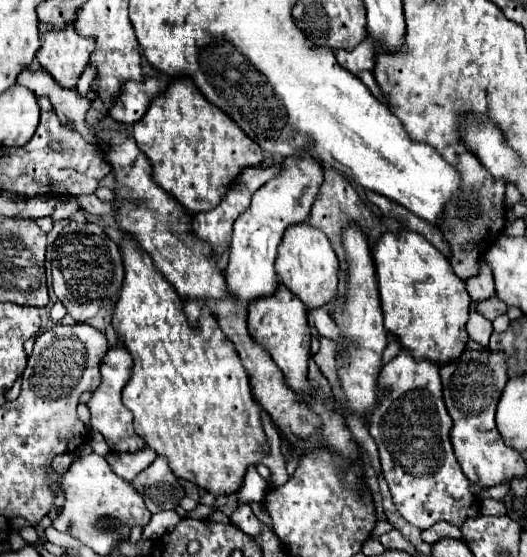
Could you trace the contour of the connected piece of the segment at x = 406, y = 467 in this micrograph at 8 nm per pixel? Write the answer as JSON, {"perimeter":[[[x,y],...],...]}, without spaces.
{"perimeter":[[[402,349],[392,361],[382,367],[382,387],[386,389],[386,393],[382,395],[382,405],[378,405],[378,409],[368,415],[368,431],[378,445],[384,479],[390,487],[396,509],[408,523],[420,529],[428,529],[436,521],[450,521],[460,527],[466,517],[478,515],[480,507],[474,507],[478,499],[470,493],[470,481],[462,473],[450,445],[452,421],[442,399],[438,365],[428,359],[416,359],[408,349]]]}

